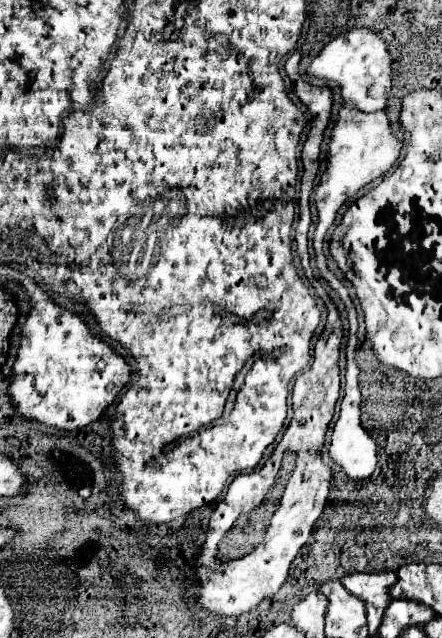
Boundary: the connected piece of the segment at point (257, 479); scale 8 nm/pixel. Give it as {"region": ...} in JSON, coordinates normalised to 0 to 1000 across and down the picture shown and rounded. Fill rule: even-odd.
{"region":[[[667,82],[645,97],[645,110],[663,125],[667,147],[704,176],[704,207],[695,213],[681,241],[686,254],[686,288],[676,307],[681,335],[667,376],[681,414],[690,420],[690,433],[735,473],[744,492],[740,492],[740,511],[713,539],[708,574],[690,586],[681,586],[663,605],[663,658],[640,680],[645,696],[627,696],[613,718],[590,737],[572,743],[545,743],[523,755],[514,777],[495,787],[491,799],[482,803],[468,846],[441,881],[441,897],[455,909],[450,947],[505,966],[563,959],[595,937],[618,934],[636,922],[663,875],[676,868],[681,856],[699,843],[704,824],[713,824],[717,812],[731,806],[753,752],[753,737],[735,727],[726,712],[735,699],[735,680],[753,655],[758,630],[767,624],[767,542],[776,533],[776,508],[762,480],[726,448],[722,436],[708,429],[695,389],[695,364],[704,354],[699,304],[708,298],[708,223],[717,223],[717,213],[726,213],[726,207],[735,207],[735,201],[744,197],[753,157],[749,157],[749,138],[704,135],[681,122],[676,97],[681,97],[681,82]],[[654,843],[667,843],[667,856],[654,856]]]}

